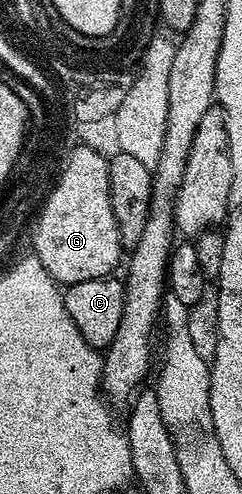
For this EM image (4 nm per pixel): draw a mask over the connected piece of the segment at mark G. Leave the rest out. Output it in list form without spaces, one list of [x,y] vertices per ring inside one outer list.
[[[75,146],[66,168],[37,212],[33,254],[59,284],[104,279],[115,274],[118,258],[124,255],[122,238],[112,213],[108,189],[108,159],[85,146]]]

